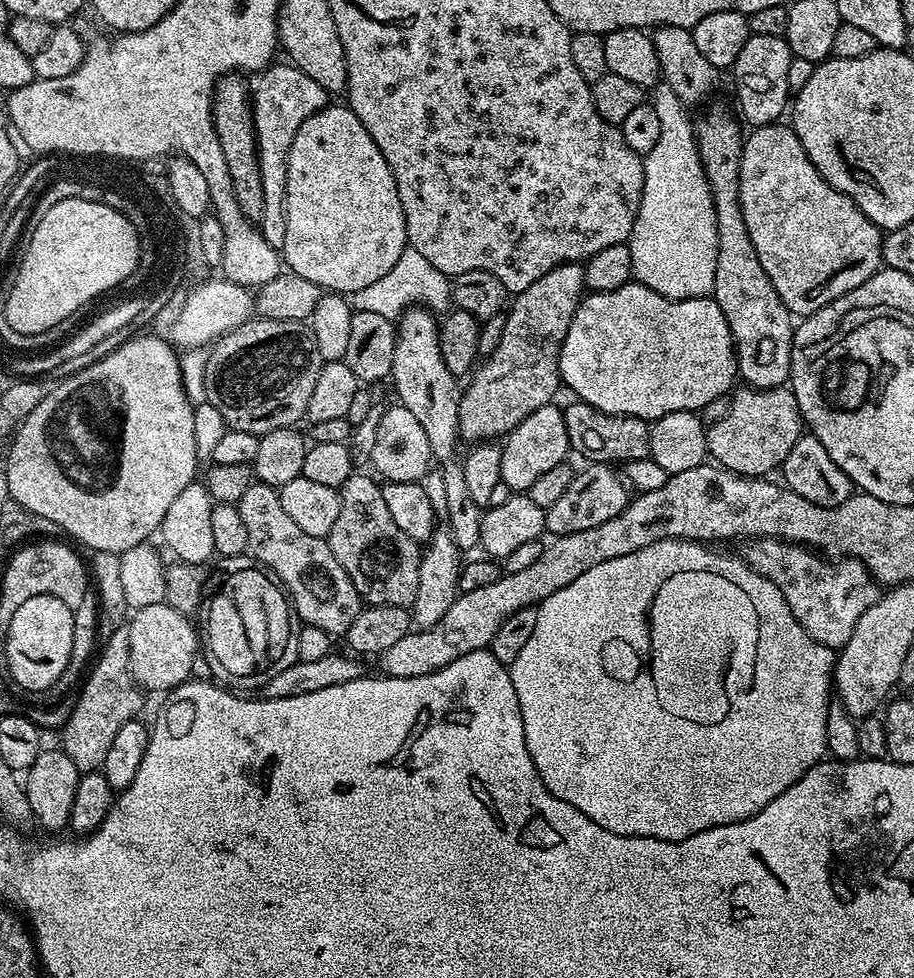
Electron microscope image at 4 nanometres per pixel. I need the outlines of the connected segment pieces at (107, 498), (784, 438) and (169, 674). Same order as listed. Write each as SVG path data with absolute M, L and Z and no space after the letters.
M136 336L125 339L118 350L106 354L106 358L86 366L81 372L74 373L59 381L57 388L48 388L38 406L15 429L11 437L12 449L8 452L8 469L4 480L8 483L8 492L12 495L11 503L24 508L27 512L41 515L57 523L61 533L73 536L77 545L85 544L92 552L118 552L130 550L145 543L152 531L161 527L166 510L173 505L174 498L190 486L196 479L196 416L192 413L192 404L188 401L188 392L184 389L184 376L180 373L180 360L177 349L167 339L159 340L156 336Z
M740 386L731 393L731 397L732 405L726 418L707 425L707 455L721 468L738 476L767 477L783 465L794 442L805 435L804 416L796 396L788 386L762 389Z
M165 602L138 608L131 613L127 625L129 662L132 677L141 689L168 694L193 675L192 667L196 664L196 632L190 621L192 620L187 615L172 609Z

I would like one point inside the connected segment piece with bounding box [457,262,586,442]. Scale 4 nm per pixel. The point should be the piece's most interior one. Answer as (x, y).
(522, 373)

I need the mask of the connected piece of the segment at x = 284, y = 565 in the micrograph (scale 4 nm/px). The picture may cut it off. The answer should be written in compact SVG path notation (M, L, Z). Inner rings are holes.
M259 482L252 483L250 490L246 490L246 494L242 494L238 507L242 514L242 522L246 525L248 552L263 567L269 568L272 575L284 585L295 619L301 625L318 626L318 630L328 632L329 636L333 638L343 637L350 622L354 622L354 618L358 618L362 601L354 582L350 582L346 570L342 570L342 566L338 566L338 558L334 558L327 539L323 536L311 536L298 530L296 523L287 516L286 510L282 510L282 502L277 489L269 485Z

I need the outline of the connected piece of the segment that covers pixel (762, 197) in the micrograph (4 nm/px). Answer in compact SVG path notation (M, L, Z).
M787 123L762 124L753 127L751 131L752 133L747 133L744 136L744 149L742 150L742 162L740 163L742 218L746 218L746 230L750 230L750 242L754 242L754 250L758 254L758 262L762 262L762 270L766 270L770 282L774 282L774 290L778 290L778 298L782 298L782 302L787 306L793 317L803 318L822 310L822 306L842 298L842 294L846 294L850 290L858 290L858 286L862 286L862 282L866 282L876 272L880 271L884 259L885 233L874 222L870 222L870 218L866 218L866 214L862 214L862 210L858 210L858 206L849 196L834 190L834 186L830 186L830 182L826 182L826 178L822 178L822 174L818 174L814 162L810 162L806 150L802 150L802 142Z

